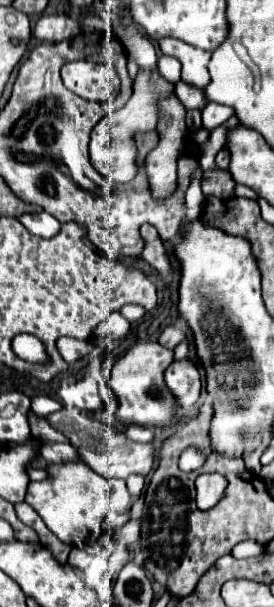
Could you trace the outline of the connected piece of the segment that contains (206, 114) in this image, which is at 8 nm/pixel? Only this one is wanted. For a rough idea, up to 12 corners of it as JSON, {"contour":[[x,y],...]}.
{"contour":[[209,102],[203,108],[203,128],[225,124],[233,108]]}

